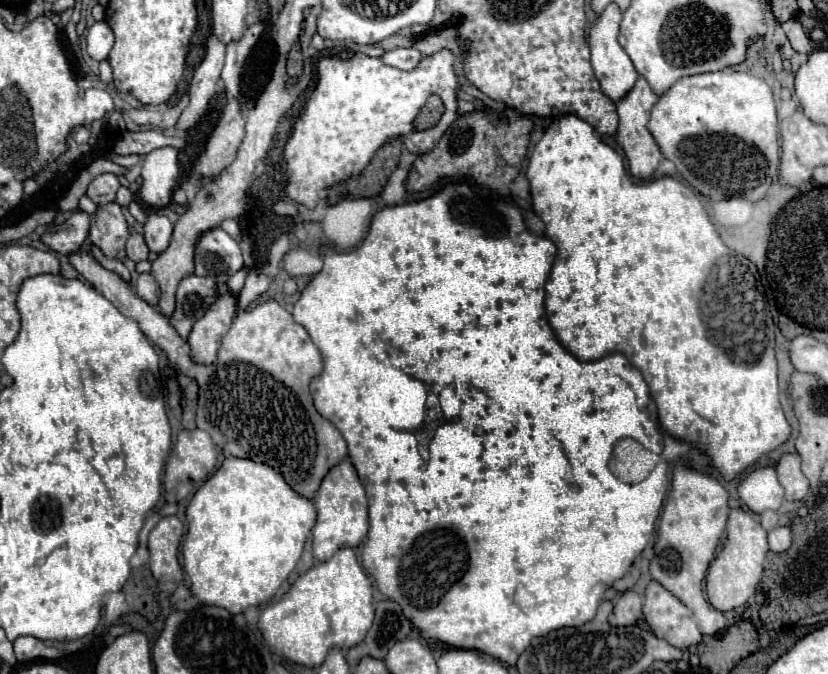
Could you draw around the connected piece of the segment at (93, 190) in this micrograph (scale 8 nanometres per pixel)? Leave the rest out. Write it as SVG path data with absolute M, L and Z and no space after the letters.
M100 174L96 176L90 186L88 186L88 192L86 196L98 204L98 206L104 206L104 204L110 204L114 202L114 196L116 196L116 190L120 188L120 182L114 174Z

